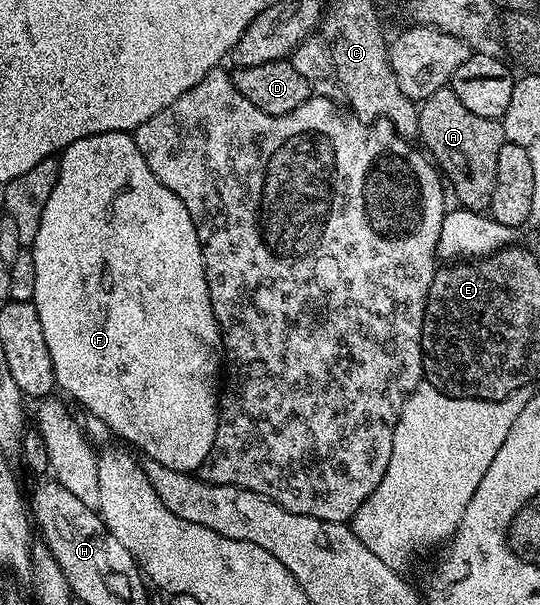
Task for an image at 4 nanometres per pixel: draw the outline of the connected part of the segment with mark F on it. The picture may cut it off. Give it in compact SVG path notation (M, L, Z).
M122 130L85 136L73 144L69 144L66 150L58 155L58 160L59 175L57 176L57 184L53 188L53 196L49 196L48 202L45 203L45 212L41 212L41 228L37 228L37 236L35 237L33 245L30 247L30 252L33 256L33 265L37 268L37 288L35 289L33 301L37 308L37 316L41 320L41 332L45 332L45 344L49 344L49 356L53 360L55 385L60 391L63 389L64 392L68 394L68 396L66 395L68 399L76 398L76 400L88 410L86 412L88 415L100 418L103 423L107 425L108 431L110 431L112 435L120 434L125 441L132 442L139 450L144 450L144 455L146 455L147 458L152 458L161 464L165 464L165 468L185 470L188 472L198 471L213 448L213 440L217 432L217 424L219 423L221 355L224 353L224 348L223 334L220 332L219 325L215 319L213 304L209 296L209 288L207 287L207 277L205 276L205 268L203 267L203 249L199 243L197 228L195 227L195 222L191 218L189 208L185 208L185 204L181 204L181 200L177 200L177 196L173 192L169 192L169 188L165 188L165 184L161 184L161 180L157 180L157 176L153 176L149 164L145 164L145 156L141 156L141 152L137 148L134 137L132 137L130 133Z

